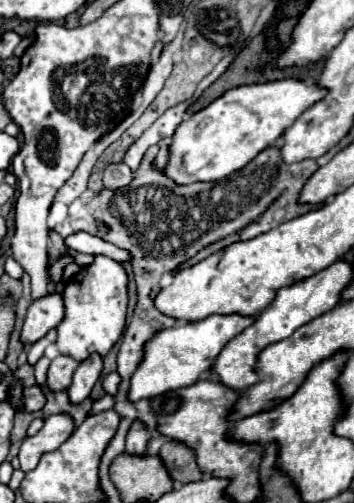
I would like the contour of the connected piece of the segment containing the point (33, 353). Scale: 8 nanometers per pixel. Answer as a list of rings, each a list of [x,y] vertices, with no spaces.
[[[52,329],[48,335],[44,335],[38,343],[34,343],[30,349],[28,349],[28,365],[36,365],[36,361],[44,355],[44,349],[48,345],[56,343],[56,329]]]

